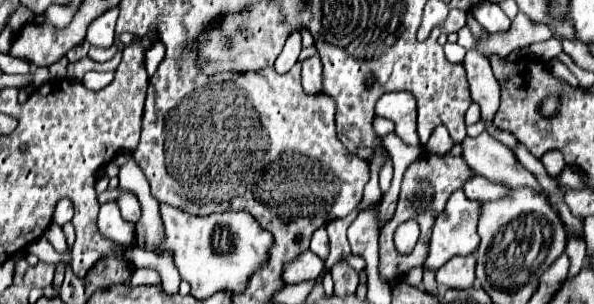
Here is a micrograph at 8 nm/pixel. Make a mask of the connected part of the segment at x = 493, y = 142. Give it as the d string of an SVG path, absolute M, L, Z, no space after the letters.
M483 132L477 138L465 138L465 144L461 146L463 160L469 164L469 168L485 176L487 180L503 184L511 190L527 186L535 192L541 192L541 186L535 176L515 160L511 148L503 146L489 132Z

